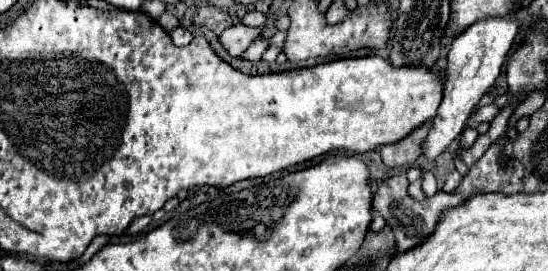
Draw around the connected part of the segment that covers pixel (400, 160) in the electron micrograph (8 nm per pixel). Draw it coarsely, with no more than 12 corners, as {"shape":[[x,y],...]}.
{"shape":[[429,124],[403,142],[383,146],[389,168],[411,166],[421,156]]}

